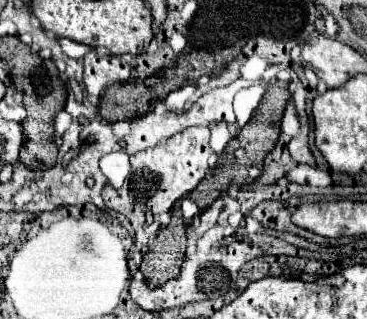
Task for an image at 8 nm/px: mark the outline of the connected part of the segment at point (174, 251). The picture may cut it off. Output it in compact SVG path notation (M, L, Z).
M176 203L172 207L170 225L158 231L156 239L144 253L140 271L146 277L146 281L154 285L164 285L166 281L180 273L180 265L186 253L186 227L188 223L184 221L180 205Z

